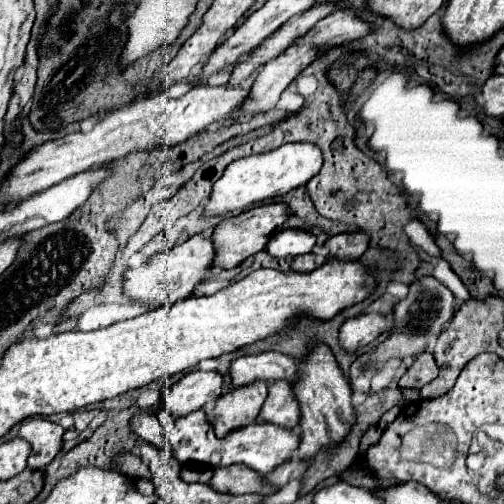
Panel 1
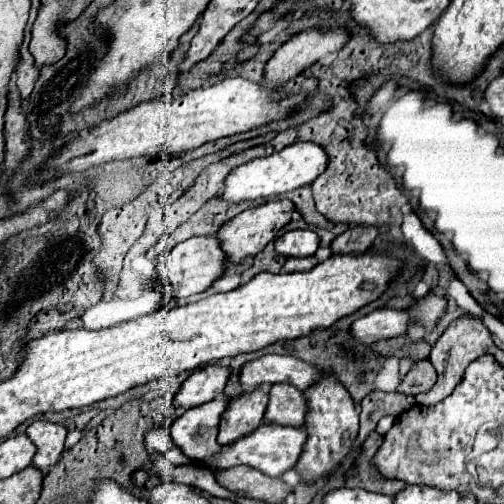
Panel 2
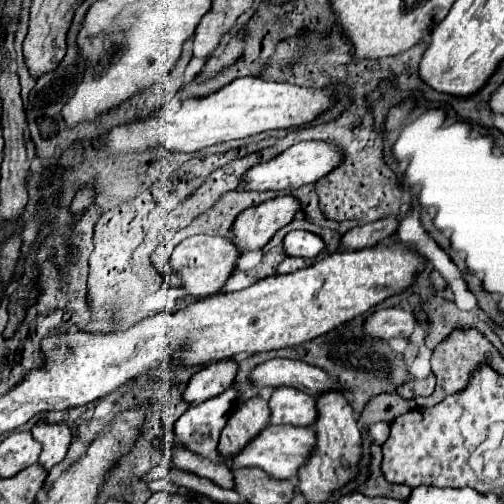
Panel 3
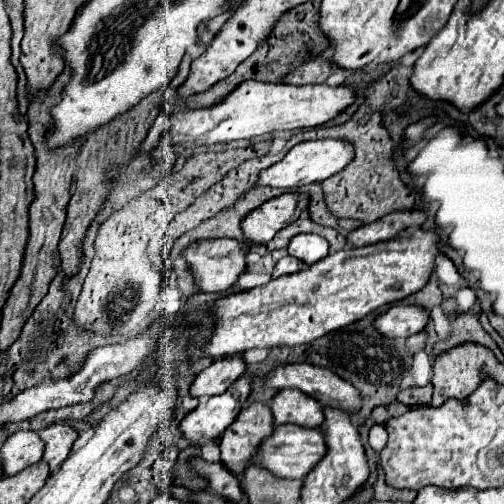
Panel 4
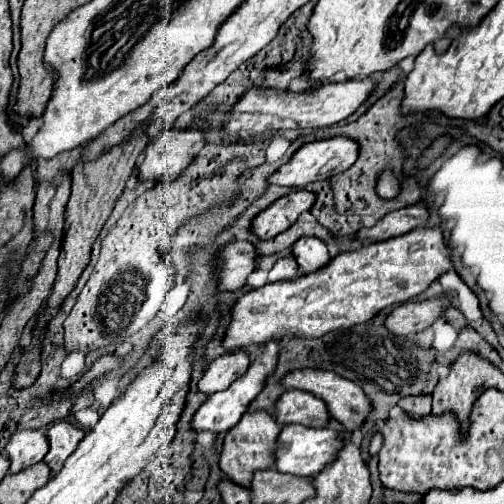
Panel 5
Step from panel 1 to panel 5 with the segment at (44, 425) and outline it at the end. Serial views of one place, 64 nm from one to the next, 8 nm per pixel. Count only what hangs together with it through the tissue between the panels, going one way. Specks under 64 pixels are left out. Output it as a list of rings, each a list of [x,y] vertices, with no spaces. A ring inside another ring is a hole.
[[[56,422],[46,430],[46,436],[50,442],[50,452],[46,454],[44,462],[50,466],[52,474],[58,474],[66,458],[78,448],[78,442],[84,438],[84,430],[68,422]]]

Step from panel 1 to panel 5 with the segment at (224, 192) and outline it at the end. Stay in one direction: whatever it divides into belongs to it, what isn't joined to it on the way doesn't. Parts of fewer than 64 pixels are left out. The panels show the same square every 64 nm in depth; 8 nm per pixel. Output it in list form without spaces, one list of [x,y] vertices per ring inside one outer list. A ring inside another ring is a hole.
[[[336,136],[336,138],[328,138],[328,140],[316,140],[310,144],[304,144],[292,158],[290,162],[286,162],[272,178],[270,184],[278,184],[278,186],[290,186],[290,188],[304,188],[310,182],[316,180],[326,180],[332,178],[338,172],[348,170],[358,158],[358,144],[352,138],[346,136]]]

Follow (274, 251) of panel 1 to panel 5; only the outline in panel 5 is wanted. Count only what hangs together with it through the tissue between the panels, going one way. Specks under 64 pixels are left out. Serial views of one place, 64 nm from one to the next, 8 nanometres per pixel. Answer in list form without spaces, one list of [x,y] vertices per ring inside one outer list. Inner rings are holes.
[[[306,236],[294,244],[294,258],[298,262],[296,276],[304,276],[304,274],[318,272],[322,266],[326,266],[330,260],[330,254],[328,254],[326,242],[322,242],[320,238]]]

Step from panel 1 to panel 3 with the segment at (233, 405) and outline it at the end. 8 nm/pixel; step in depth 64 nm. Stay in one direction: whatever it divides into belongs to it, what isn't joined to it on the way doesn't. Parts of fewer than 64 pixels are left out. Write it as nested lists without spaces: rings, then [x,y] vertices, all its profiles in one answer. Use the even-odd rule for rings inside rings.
[[[256,396],[238,404],[220,434],[218,450],[224,458],[234,458],[270,424],[270,408],[264,398]]]

